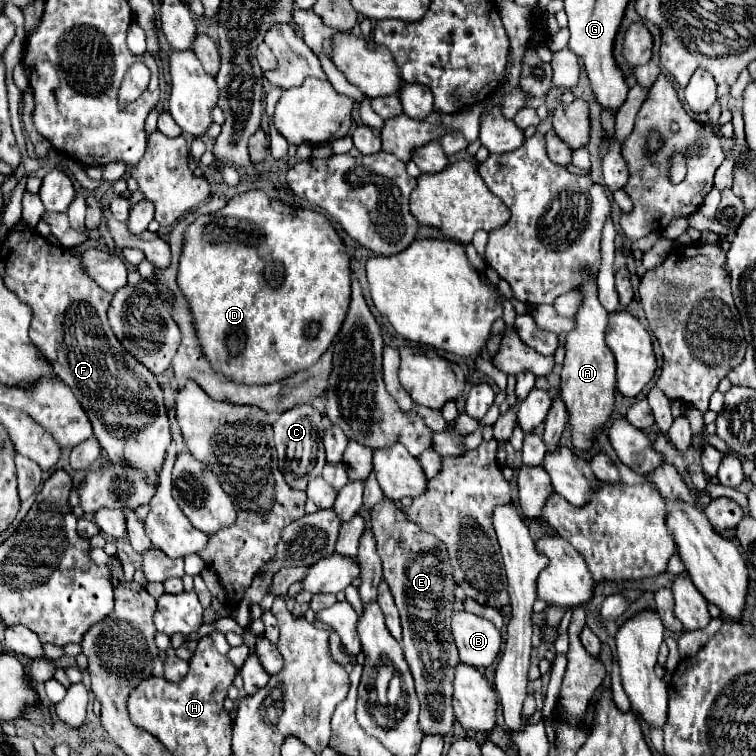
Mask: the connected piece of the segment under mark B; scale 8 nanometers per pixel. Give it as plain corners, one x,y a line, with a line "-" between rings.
456,611
456,615
452,615
452,633
460,661
466,665
486,669
502,653
502,633
488,619

